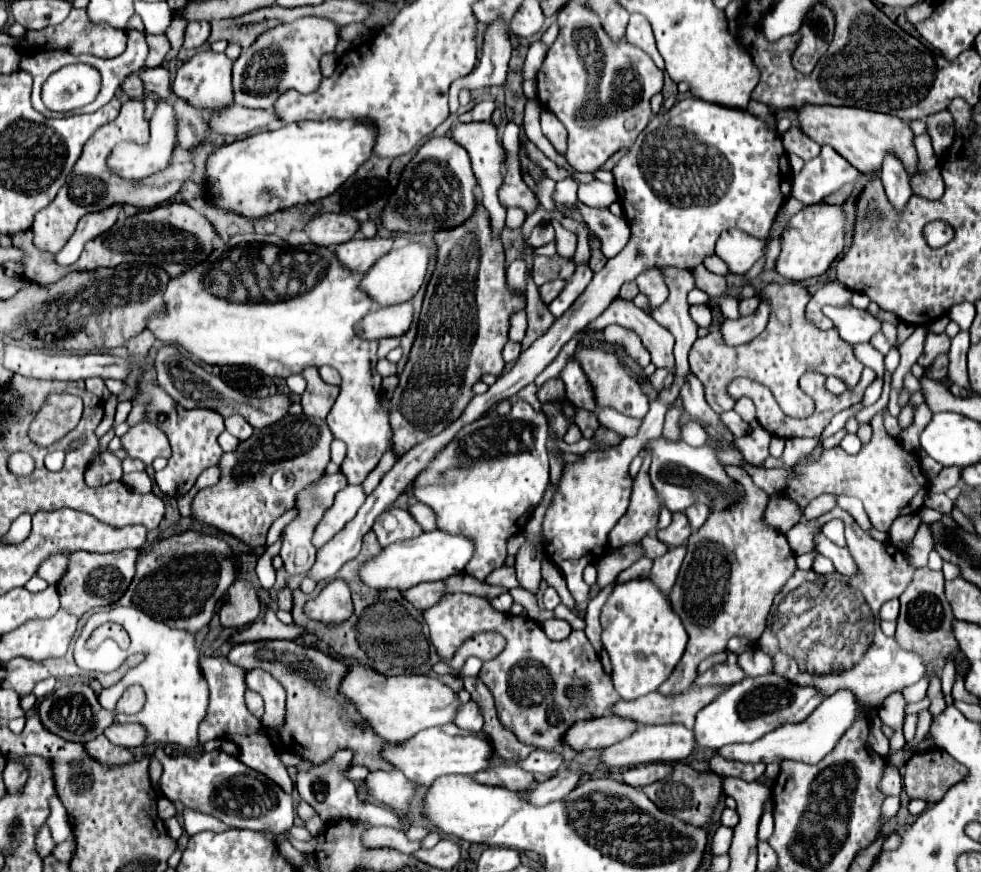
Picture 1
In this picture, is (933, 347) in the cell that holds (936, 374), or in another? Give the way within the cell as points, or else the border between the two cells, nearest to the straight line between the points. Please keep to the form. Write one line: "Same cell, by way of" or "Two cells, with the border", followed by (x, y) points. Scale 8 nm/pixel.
Two cells, with the border (926, 369), (930, 368), (930, 365), (933, 365), (933, 362), (937, 359), (937, 356), (948, 353)

